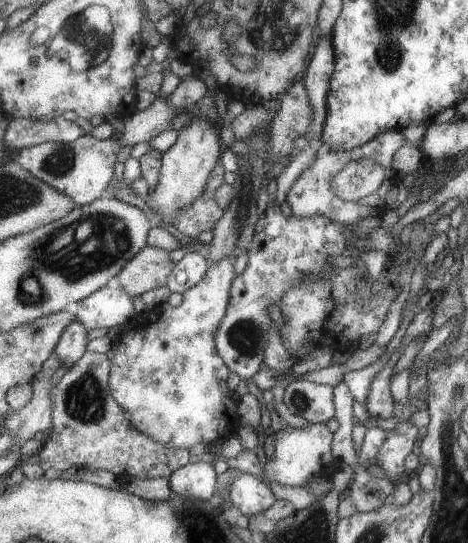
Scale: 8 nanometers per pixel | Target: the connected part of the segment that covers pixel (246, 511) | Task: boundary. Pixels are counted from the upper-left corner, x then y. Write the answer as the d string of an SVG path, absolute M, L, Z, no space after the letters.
M247 473L235 477L229 492L233 509L240 510L247 517L259 515L277 501L265 480Z

